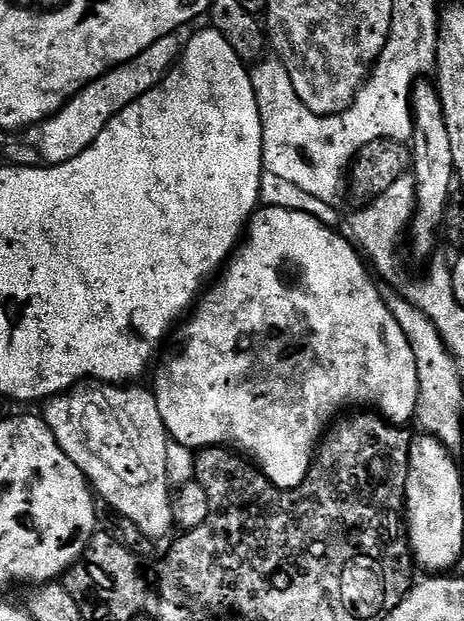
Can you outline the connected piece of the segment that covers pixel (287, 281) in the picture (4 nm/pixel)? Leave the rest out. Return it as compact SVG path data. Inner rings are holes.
M260 207L252 214L252 220L248 222L248 228L226 268L219 274L215 284L199 298L198 304L183 322L179 330L180 354L170 358L165 365L155 366L157 369L154 392L158 403L158 415L162 415L171 440L182 443L182 447L193 451L209 447L231 447L251 458L260 472L268 476L270 483L274 483L280 489L293 489L306 479L326 430L341 414L348 411L343 409L348 409L351 405L367 407L384 420L401 427L407 426L407 421L411 422L415 418L418 403L418 367L414 363L414 351L410 351L410 343L406 335L402 335L402 327L398 327L398 319L390 315L390 307L386 307L384 297L380 293L380 285L372 282L373 274L361 250L347 236L339 237L336 232L333 226L324 225L302 211L286 211L282 207Z

